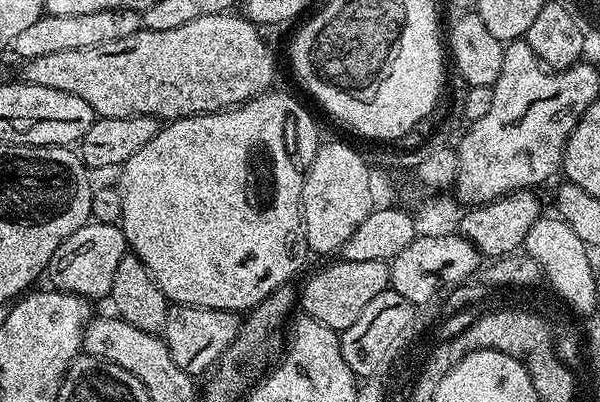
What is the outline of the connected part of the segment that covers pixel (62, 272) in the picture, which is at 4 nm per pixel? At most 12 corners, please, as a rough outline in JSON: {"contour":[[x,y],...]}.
{"contour":[[91,219],[56,247],[49,284],[105,298],[128,246]]}

